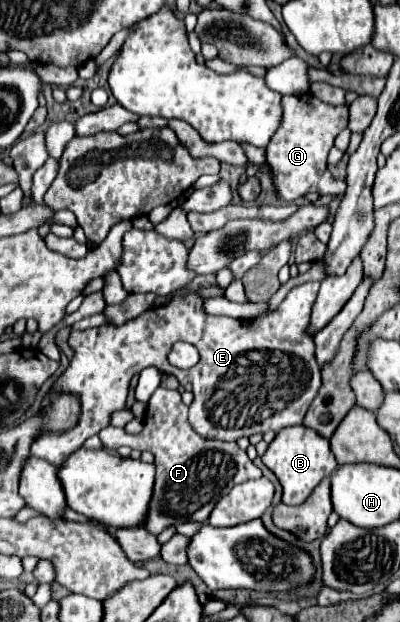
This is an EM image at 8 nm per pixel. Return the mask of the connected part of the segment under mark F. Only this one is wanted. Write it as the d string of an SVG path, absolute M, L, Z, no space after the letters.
M162 387L154 391L144 415L144 429L140 433L130 435L124 429L108 425L100 431L100 441L106 449L128 445L130 449L150 451L154 455L154 495L148 505L146 521L142 523L142 527L152 535L160 535L164 529L186 521L204 523L220 497L224 497L234 485L262 477L262 471L236 443L204 439L192 429L188 423L188 407L182 403L180 391Z

